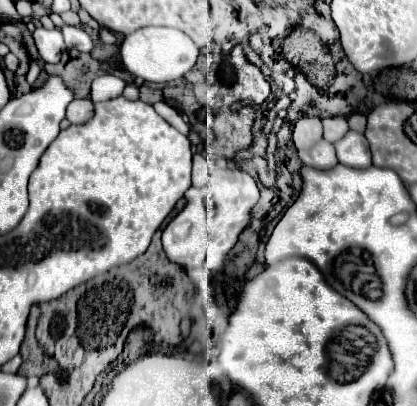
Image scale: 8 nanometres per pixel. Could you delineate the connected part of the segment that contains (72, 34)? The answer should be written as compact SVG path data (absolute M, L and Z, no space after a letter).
M65 25L61 27L61 32L68 50L76 49L81 53L92 51L92 38L83 29Z

